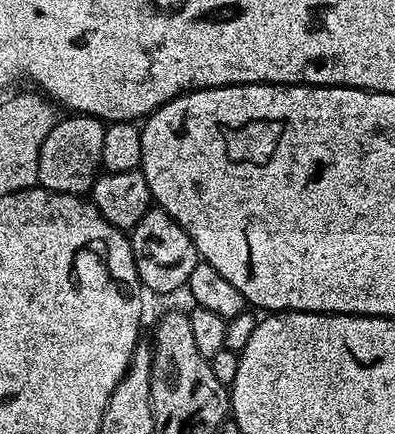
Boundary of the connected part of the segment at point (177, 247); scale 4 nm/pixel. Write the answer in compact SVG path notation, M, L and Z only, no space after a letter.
M148 210L146 216L142 216L142 220L138 220L138 224L130 232L130 241L140 285L145 291L172 294L175 290L183 291L187 287L190 272L194 272L198 261L194 240L186 236L183 228L165 210Z

